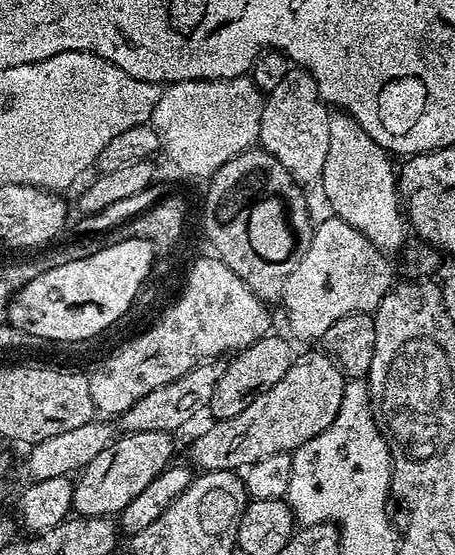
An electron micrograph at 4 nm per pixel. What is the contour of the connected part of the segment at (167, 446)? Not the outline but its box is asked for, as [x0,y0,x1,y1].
[72,432,174,519]

